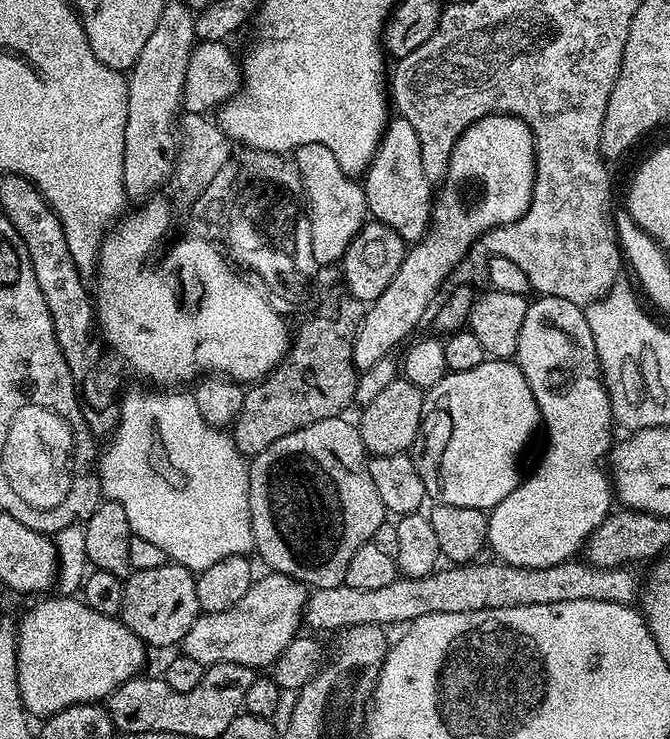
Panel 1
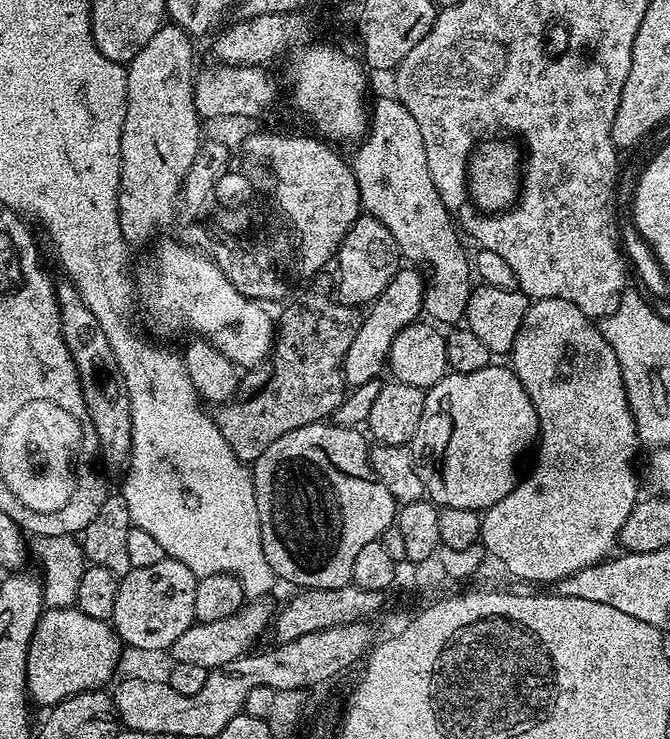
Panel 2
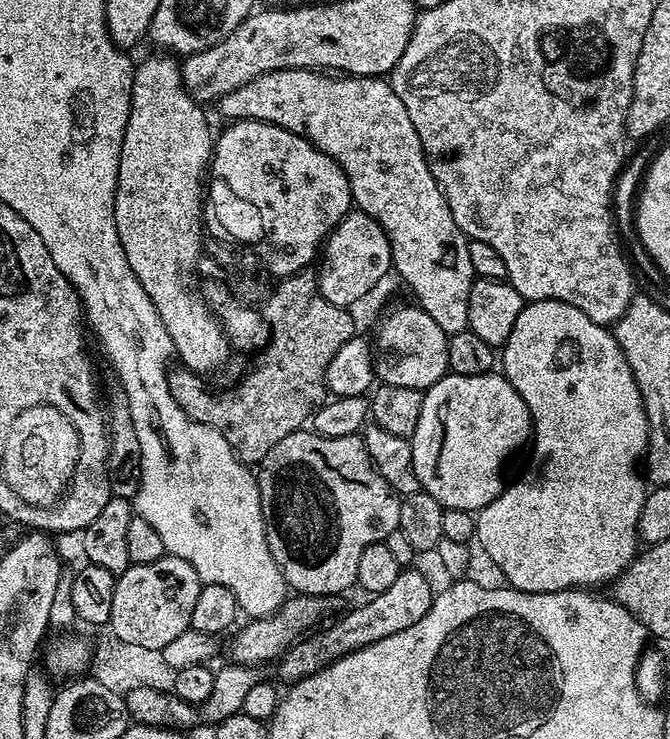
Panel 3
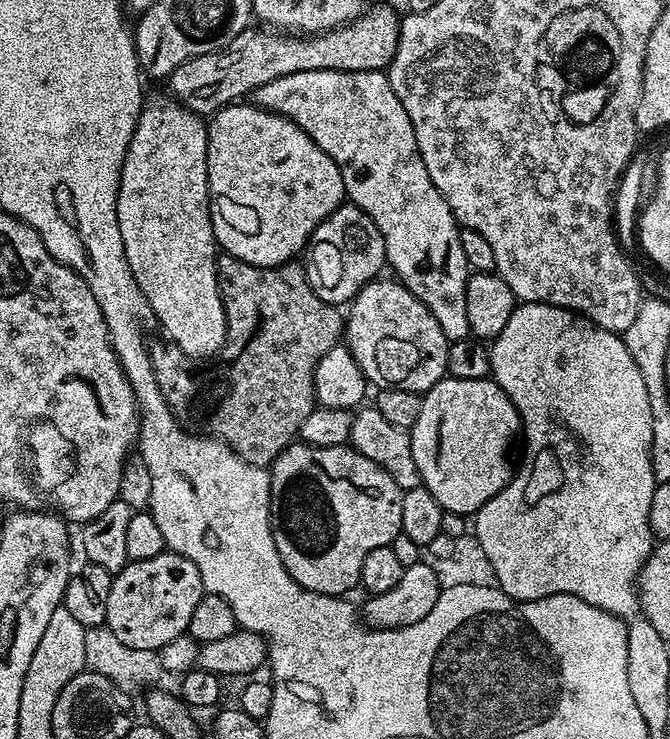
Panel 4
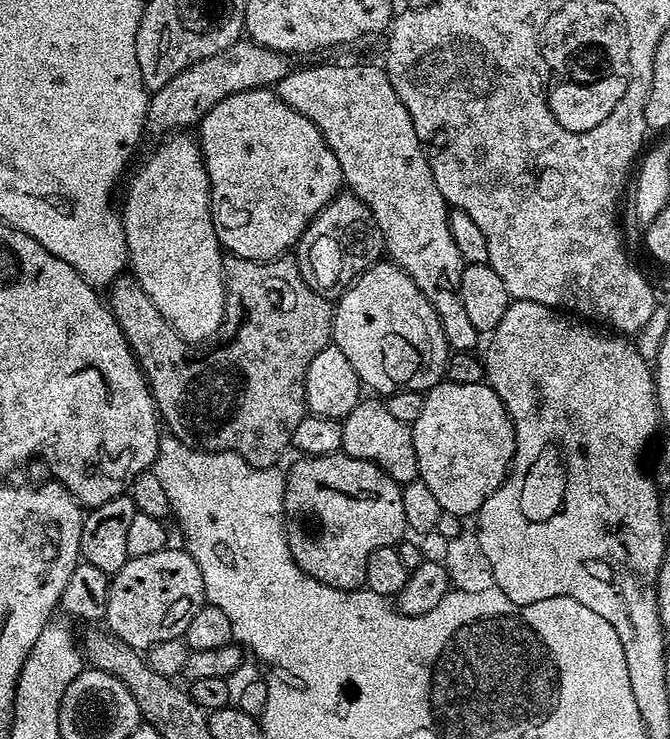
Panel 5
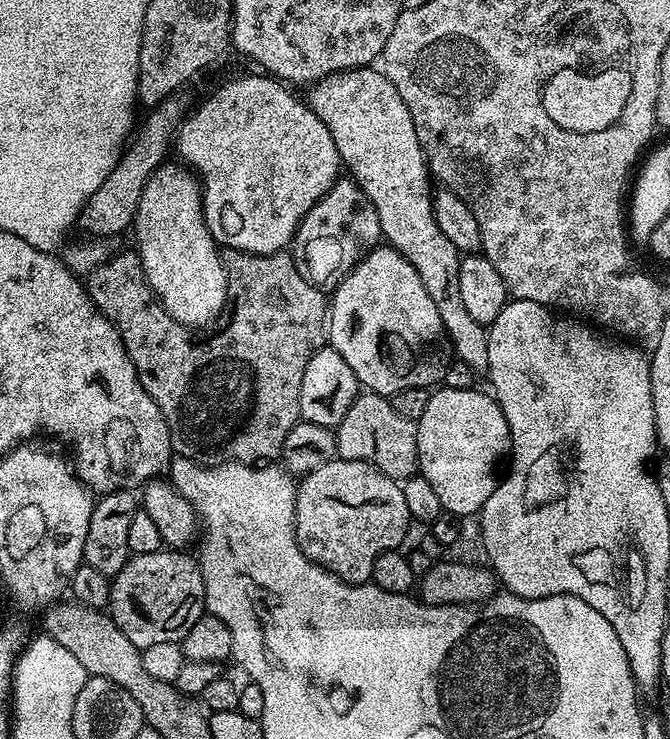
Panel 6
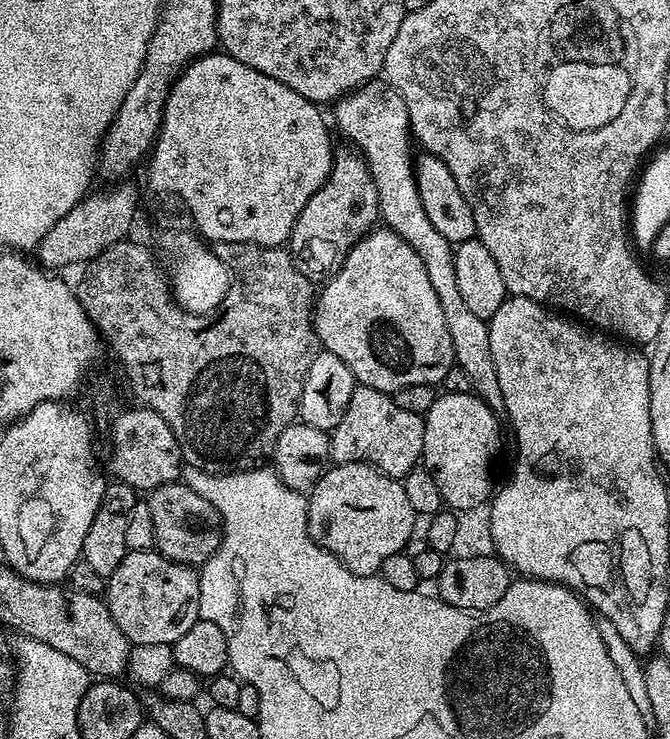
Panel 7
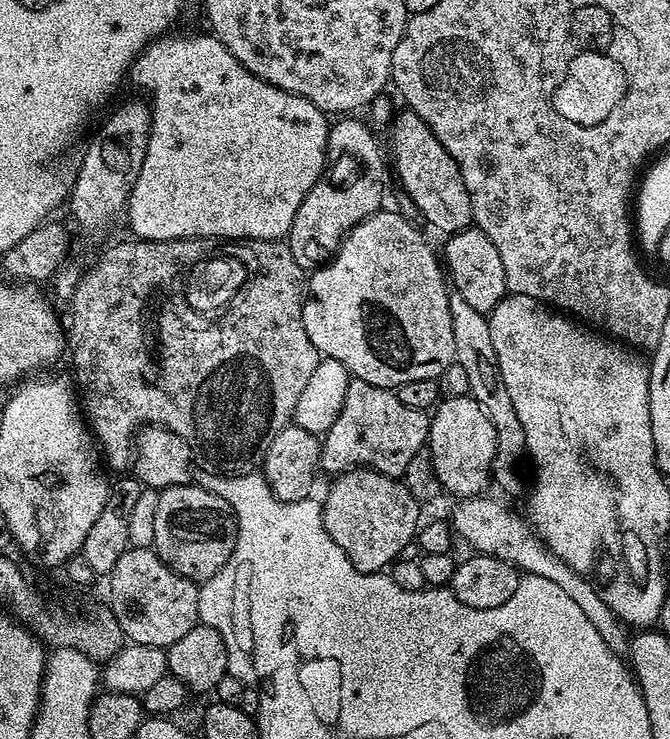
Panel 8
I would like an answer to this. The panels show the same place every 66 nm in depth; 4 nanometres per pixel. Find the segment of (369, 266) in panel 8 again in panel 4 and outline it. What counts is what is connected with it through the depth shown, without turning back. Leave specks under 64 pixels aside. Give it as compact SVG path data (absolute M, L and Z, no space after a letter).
M384 279L370 281L351 301L346 312L343 339L369 385L380 390L397 388L426 393L439 380L445 379L450 341L446 334L442 334L442 326L434 322L434 314L430 314L430 310L426 310L426 306L418 302L399 279Z

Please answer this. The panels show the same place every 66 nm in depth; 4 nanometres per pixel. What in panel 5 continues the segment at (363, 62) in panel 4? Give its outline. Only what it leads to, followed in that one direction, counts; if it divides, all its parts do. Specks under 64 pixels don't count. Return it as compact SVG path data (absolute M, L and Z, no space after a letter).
M241 38L234 46L186 66L186 70L174 74L174 78L170 78L166 86L151 93L144 131L149 137L152 135L155 138L164 138L181 130L188 130L191 124L192 127L199 125L200 119L218 102L222 102L222 98L242 90L272 88L282 78L286 78L289 71L289 57L258 46L253 40Z

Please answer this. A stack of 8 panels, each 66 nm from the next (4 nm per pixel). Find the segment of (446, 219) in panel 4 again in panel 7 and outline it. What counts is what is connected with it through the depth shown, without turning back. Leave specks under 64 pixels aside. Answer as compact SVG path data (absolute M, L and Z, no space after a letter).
M383 79L369 80L361 84L359 88L353 88L347 94L341 95L335 101L336 124L340 132L345 136L347 143L364 156L368 163L370 174L378 186L380 195L380 220L393 232L397 232L414 250L418 250L418 258L426 266L426 274L430 274L430 286L434 286L434 294L438 294L438 302L442 302L442 314L446 317L446 330L450 330L450 342L454 346L456 355L455 367L466 370L466 378L470 378L472 392L481 400L492 407L492 411L500 414L504 412L504 399L502 398L502 386L498 386L498 370L494 370L494 354L490 354L490 330L488 321L478 318L466 307L466 301L462 299L462 293L458 290L458 278L454 275L454 246L430 223L426 209L422 207L422 198L418 198L418 186L416 185L416 173L414 171L414 140L410 135L408 115L406 114L406 102L402 102L402 94L394 90L392 85Z

